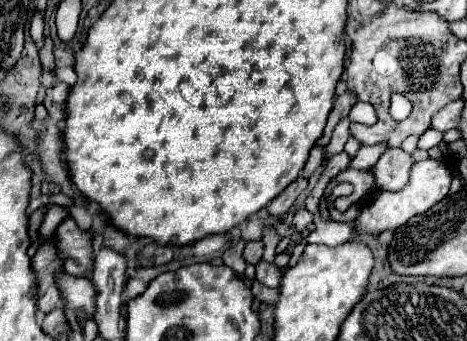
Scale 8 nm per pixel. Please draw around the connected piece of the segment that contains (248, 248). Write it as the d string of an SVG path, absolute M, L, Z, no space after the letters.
M251 241L245 245L245 251L243 251L243 257L247 263L259 263L261 261L261 255L263 255L263 243L261 241Z

